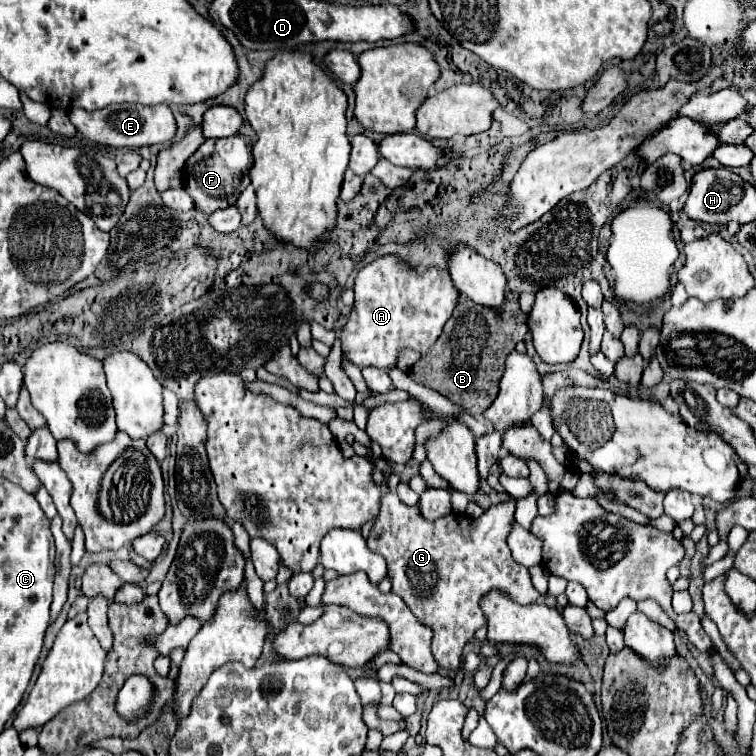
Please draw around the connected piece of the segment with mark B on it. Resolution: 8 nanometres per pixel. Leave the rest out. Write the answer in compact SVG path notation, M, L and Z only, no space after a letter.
M505 295L499 309L483 307L473 301L461 301L455 309L455 319L449 319L443 327L437 343L411 367L409 375L413 381L439 391L449 401L461 405L467 413L479 417L489 403L497 397L497 387L503 375L505 359L515 349L519 339L525 339L529 325L517 301Z

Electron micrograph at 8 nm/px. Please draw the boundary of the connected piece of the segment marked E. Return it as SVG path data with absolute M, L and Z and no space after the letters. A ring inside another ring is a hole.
M109 105L105 109L99 111L85 111L85 109L71 109L69 111L71 123L77 127L77 131L91 141L103 143L103 145L111 145L111 147L143 147L143 145L155 145L155 143L165 143L169 139L173 139L177 125L173 119L173 113L169 109L169 105L151 105L151 107L143 107L143 105Z

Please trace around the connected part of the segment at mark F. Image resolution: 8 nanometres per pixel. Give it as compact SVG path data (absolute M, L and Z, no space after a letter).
M233 135L227 139L207 139L185 163L185 189L195 201L195 207L211 215L217 209L231 207L241 191L251 183L247 173L253 167L251 139L245 135Z

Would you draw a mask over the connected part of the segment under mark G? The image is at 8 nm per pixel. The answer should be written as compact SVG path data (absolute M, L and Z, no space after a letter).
M385 495L381 499L381 511L367 539L373 551L379 551L387 561L387 577L393 583L393 593L399 595L411 613L433 631L433 657L435 661L447 669L457 671L463 661L463 647L475 635L479 627L485 627L485 615L481 615L479 599L491 589L501 589L513 597L517 603L537 603L539 593L531 583L527 567L521 567L507 547L507 533L515 513L515 499L489 507L479 519L465 517L459 513L451 513L437 521L425 521L419 515L417 507L405 505L397 495Z

